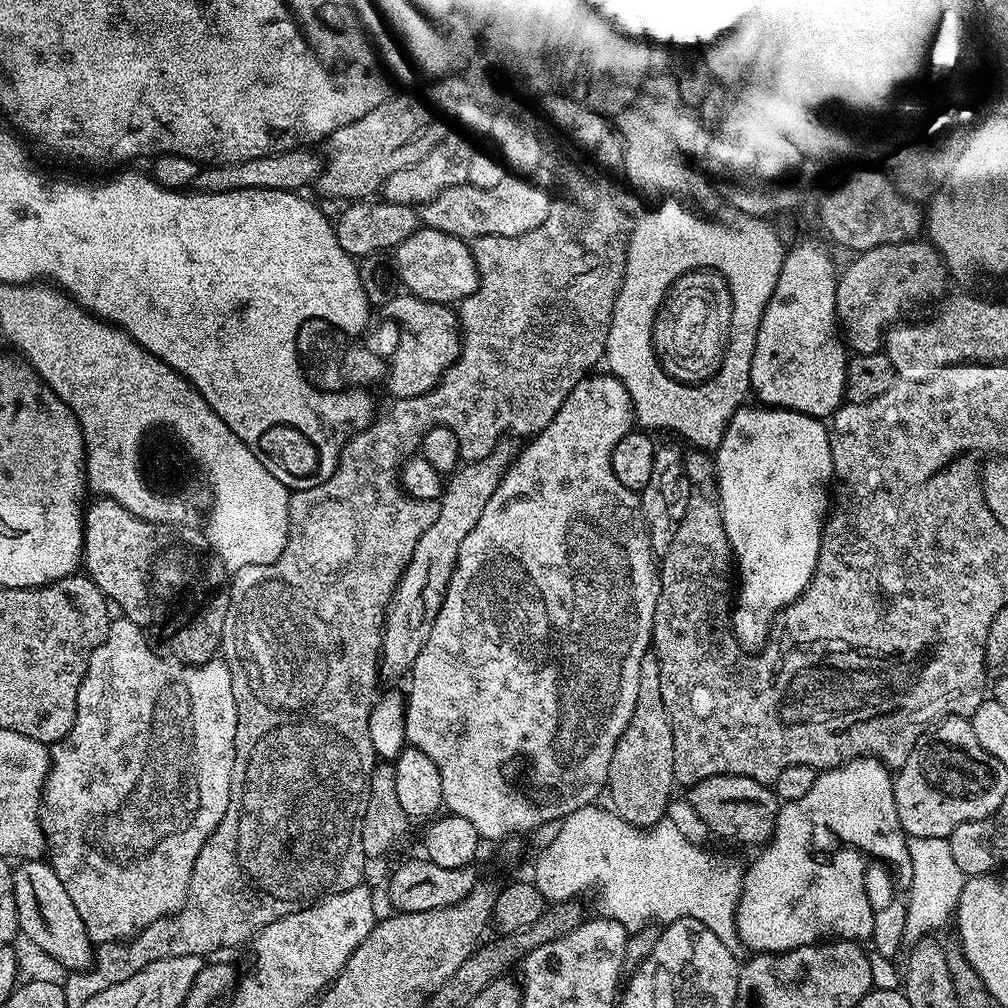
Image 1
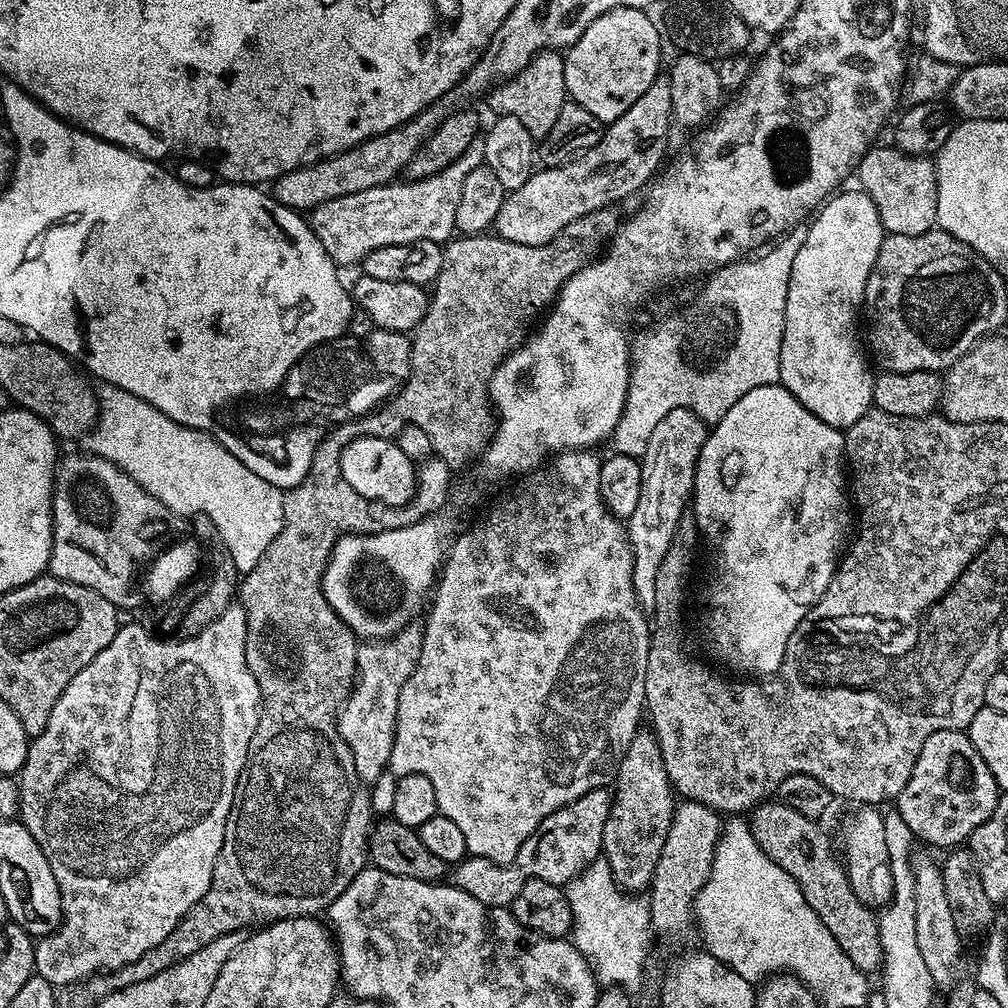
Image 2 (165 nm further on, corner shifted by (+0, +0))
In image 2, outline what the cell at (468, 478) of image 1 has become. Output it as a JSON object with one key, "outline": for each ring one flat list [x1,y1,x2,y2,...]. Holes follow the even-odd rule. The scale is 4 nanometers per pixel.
{"outline":[[419,623,407,624,396,636,386,640,369,640,356,650,356,679,347,700,338,713,340,736,350,746,356,772,365,785,371,786,388,771,390,750,394,746,394,730,398,700,402,686,414,674,414,666,422,654,424,630]]}

